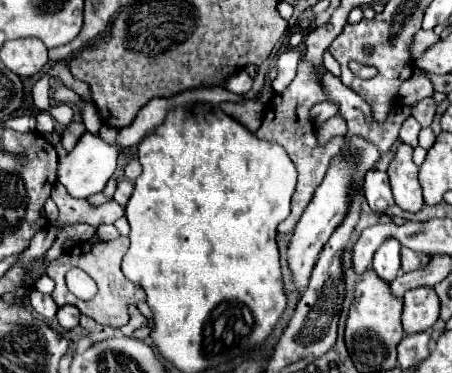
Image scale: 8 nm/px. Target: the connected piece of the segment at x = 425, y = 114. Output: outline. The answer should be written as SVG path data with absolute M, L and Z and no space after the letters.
M427 98L427 100L421 100L417 104L411 106L413 110L413 118L419 120L419 124L422 127L429 127L429 124L433 122L433 116L435 116L435 100L433 98Z

